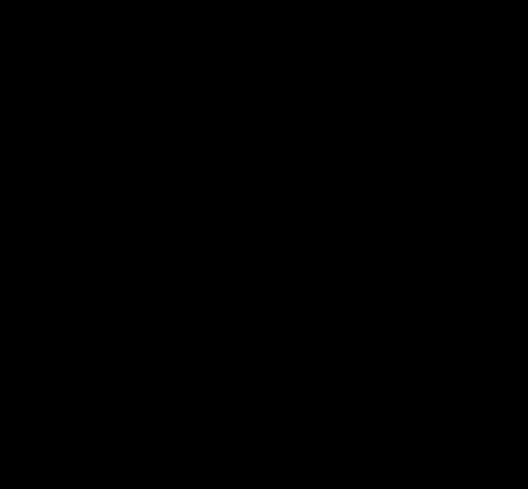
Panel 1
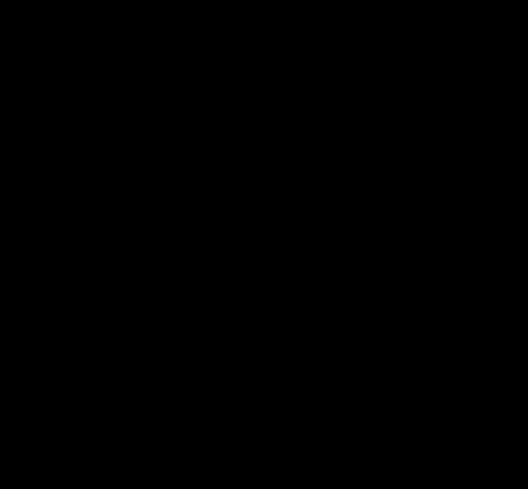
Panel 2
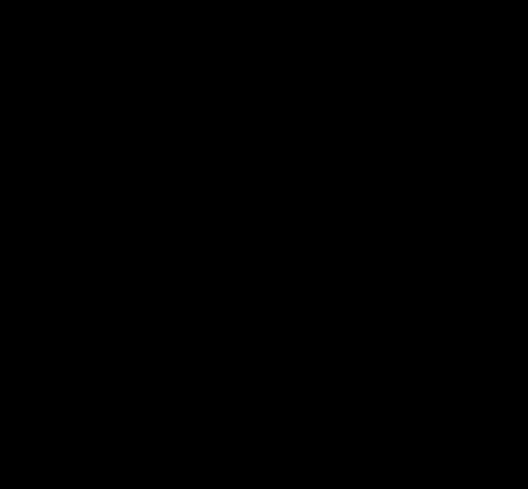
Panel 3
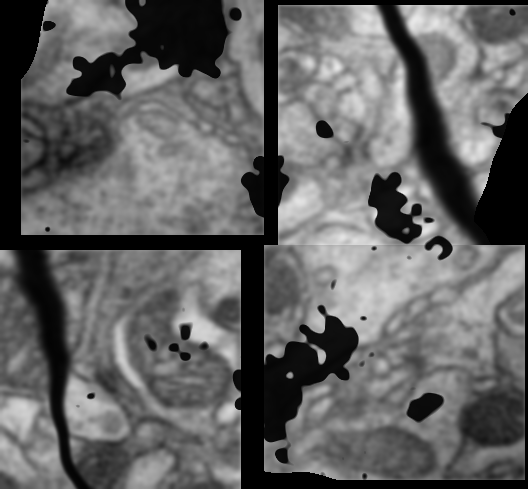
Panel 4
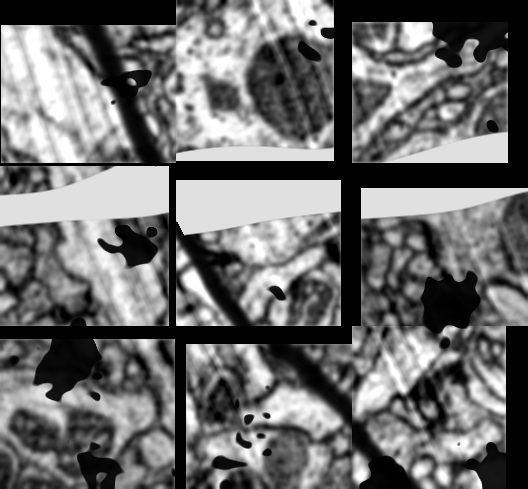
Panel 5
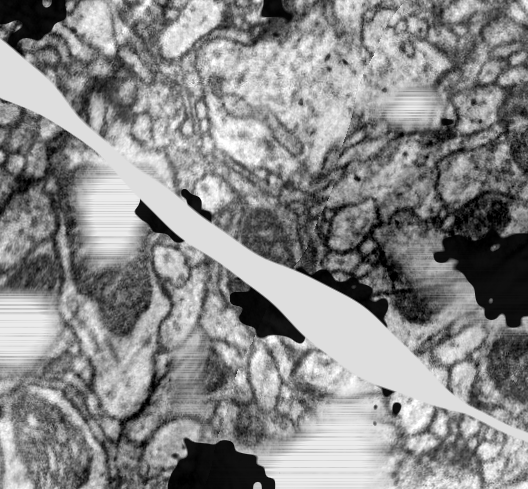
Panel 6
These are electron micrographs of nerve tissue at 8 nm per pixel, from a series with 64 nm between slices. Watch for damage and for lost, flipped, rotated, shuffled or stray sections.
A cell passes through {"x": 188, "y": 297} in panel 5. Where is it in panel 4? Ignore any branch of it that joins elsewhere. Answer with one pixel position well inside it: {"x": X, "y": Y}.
{"x": 49, "y": 456}

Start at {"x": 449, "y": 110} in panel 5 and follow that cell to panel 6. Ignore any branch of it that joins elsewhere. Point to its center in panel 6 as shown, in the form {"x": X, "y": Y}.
{"x": 520, "y": 77}

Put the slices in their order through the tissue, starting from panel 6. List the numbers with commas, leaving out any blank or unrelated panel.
6, 4, 5

